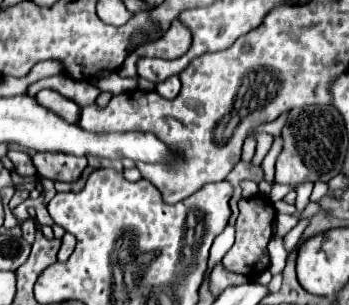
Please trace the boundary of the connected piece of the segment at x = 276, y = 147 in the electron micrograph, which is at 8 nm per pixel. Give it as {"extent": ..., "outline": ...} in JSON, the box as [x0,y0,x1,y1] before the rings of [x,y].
{"extent":[261,135,283,183],"outline":[[[279,135],[274,139],[269,152],[266,154],[266,156],[262,161],[261,167],[264,172],[264,180],[267,182],[270,183],[274,182],[275,163],[279,153],[281,152],[282,145],[283,145],[283,140],[281,135]]]}

